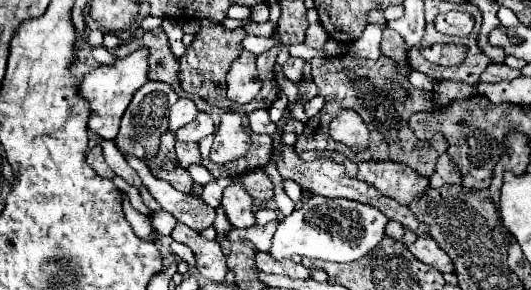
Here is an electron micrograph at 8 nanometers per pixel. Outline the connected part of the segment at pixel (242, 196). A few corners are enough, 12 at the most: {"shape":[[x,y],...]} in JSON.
{"shape":[[240,183],[224,189],[222,207],[234,227],[256,225],[252,197]]}

